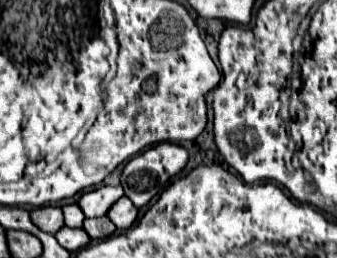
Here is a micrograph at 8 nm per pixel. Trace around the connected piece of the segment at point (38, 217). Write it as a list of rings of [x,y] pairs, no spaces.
[[[43,206],[31,210],[31,222],[49,234],[55,234],[59,228],[63,228],[63,214],[57,206]]]

